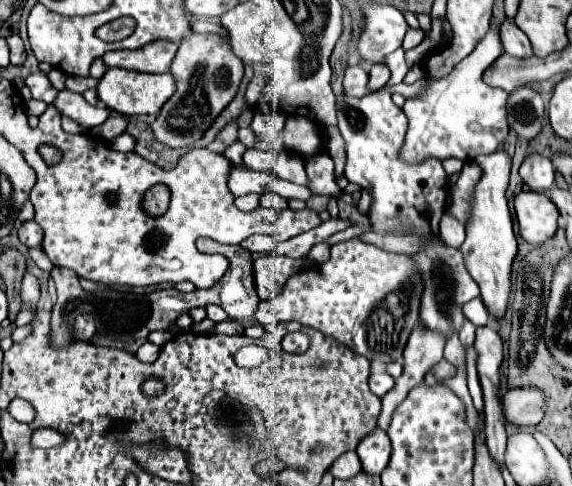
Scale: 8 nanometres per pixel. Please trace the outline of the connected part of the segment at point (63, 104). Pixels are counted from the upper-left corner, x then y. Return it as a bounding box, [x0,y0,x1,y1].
[54,89,110,131]

